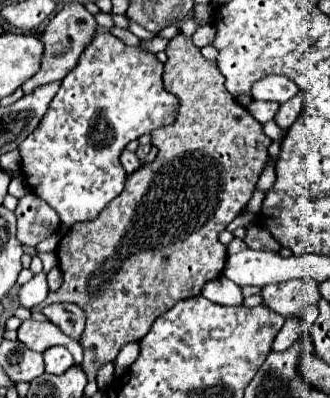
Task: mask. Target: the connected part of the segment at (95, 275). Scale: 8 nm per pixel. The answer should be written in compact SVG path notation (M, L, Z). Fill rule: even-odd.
M178 33L176 37L172 37L168 41L168 47L166 47L166 55L168 55L168 61L164 63L164 87L178 97L180 101L180 107L178 107L178 113L176 113L176 119L172 125L166 125L166 127L160 127L160 129L154 129L152 131L152 145L156 145L158 149L158 155L156 159L150 163L150 165L144 165L140 167L138 171L134 171L132 175L128 175L126 179L126 187L124 191L106 205L106 209L98 215L98 219L90 221L90 223L76 223L68 233L62 235L60 243L58 243L58 249L56 249L56 255L58 255L58 265L62 269L62 275L64 275L64 281L62 281L62 287L54 293L48 295L48 299L42 303L42 305L52 305L52 303L62 303L62 301L68 301L68 303L76 303L84 313L86 313L86 327L84 327L84 335L80 339L80 345L84 349L84 359L82 359L82 369L86 371L86 377L88 381L94 381L96 379L96 373L98 369L108 363L108 361L114 361L120 347L124 347L126 343L138 343L152 327L152 323L156 321L156 317L160 317L162 313L166 313L168 309L172 309L178 301L182 299L188 299L188 297L196 297L200 295L202 287L216 279L218 275L222 275L222 269L224 269L224 263L226 263L226 247L218 241L218 233L222 229L226 229L226 225L238 217L244 207L248 205L254 189L256 189L256 183L258 183L258 177L268 161L268 147L270 147L270 139L266 137L266 133L262 131L262 125L244 109L240 107L240 103L226 91L224 87L224 79L222 79L222 73L218 71L218 65L216 61L208 61L202 57L200 49L192 43L192 37L186 37L182 33Z

